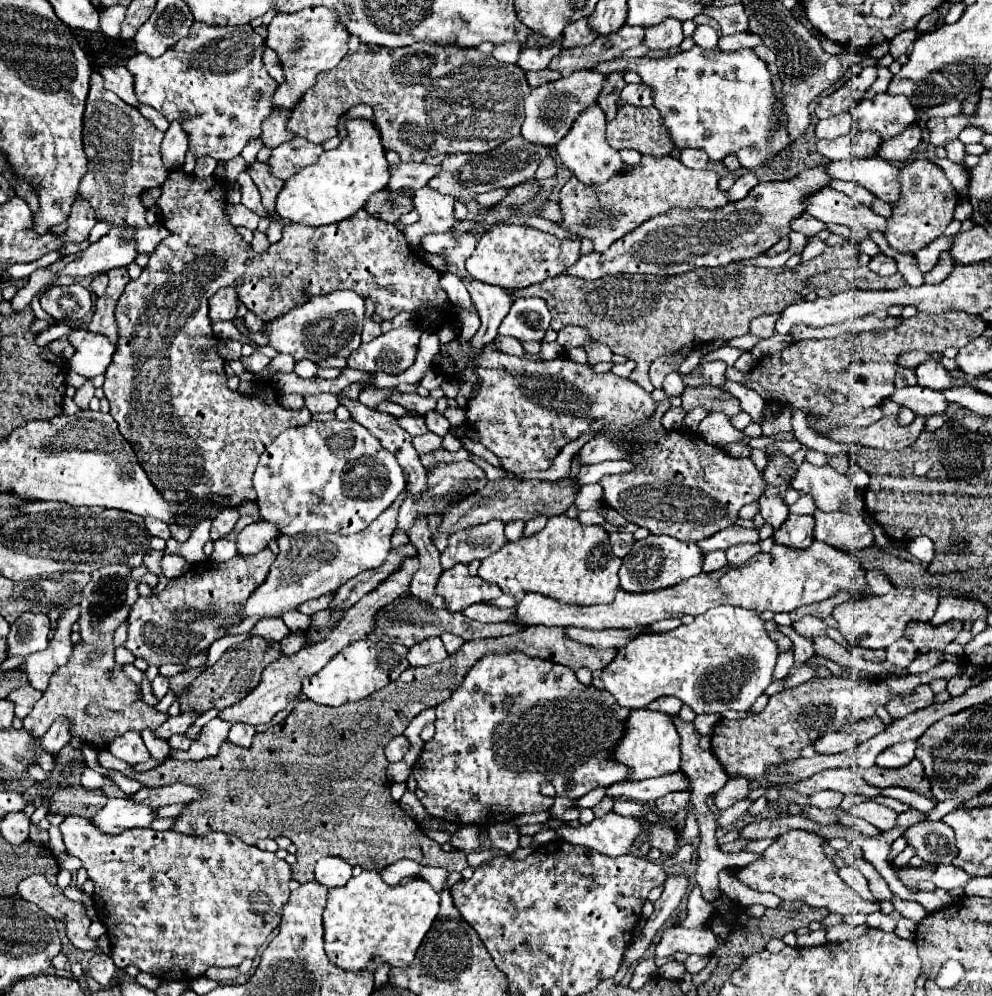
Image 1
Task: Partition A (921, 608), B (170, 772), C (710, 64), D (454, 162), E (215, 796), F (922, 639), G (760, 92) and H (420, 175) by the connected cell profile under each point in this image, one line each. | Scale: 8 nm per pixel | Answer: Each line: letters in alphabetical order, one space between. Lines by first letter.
A
B E
C G
D
F
H

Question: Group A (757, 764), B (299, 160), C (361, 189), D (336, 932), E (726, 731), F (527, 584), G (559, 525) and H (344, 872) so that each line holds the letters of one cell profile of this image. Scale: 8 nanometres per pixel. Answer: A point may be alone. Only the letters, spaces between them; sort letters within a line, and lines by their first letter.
A E
B
C
D
F G
H

